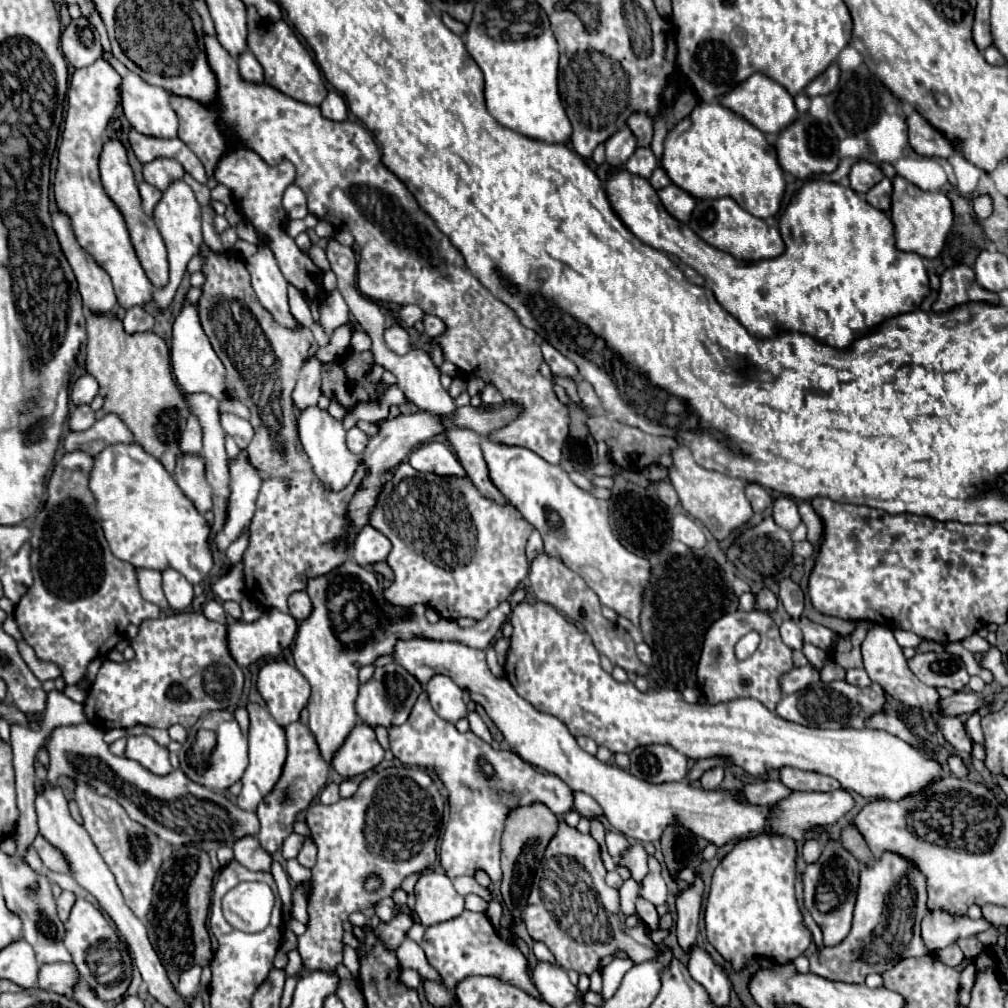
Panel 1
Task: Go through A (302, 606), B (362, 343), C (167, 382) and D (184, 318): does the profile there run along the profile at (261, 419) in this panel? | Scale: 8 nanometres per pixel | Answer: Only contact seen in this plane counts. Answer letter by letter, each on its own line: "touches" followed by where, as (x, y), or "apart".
A: touches (290, 595)
B: apart
C: apart
D: touches (213, 349)

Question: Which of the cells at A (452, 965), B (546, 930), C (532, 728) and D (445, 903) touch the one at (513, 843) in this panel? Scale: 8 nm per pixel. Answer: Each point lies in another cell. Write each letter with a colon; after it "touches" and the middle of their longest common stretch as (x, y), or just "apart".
A: touches (502, 939)
B: touches (536, 868)
C: apart
D: apart

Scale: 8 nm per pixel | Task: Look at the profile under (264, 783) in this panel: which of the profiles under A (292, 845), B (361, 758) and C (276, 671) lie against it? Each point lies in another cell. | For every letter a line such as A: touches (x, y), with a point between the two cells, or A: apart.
A: apart
B: apart
C: touches (272, 717)

